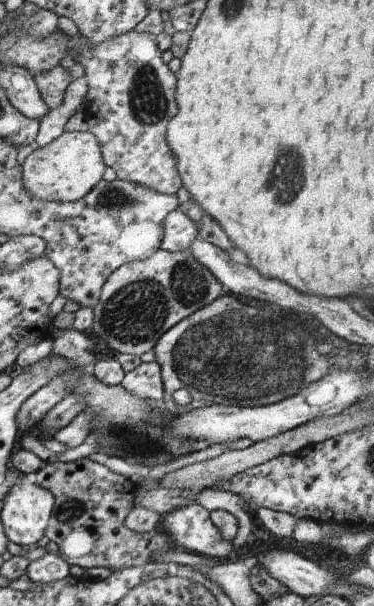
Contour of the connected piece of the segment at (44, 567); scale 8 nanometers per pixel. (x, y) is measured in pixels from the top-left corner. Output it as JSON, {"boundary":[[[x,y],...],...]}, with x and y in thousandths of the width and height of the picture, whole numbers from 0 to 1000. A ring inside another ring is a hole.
{"boundary":[[[123,914],[80,929],[72,950],[83,962],[134,964],[187,950],[190,931],[155,914]]]}

